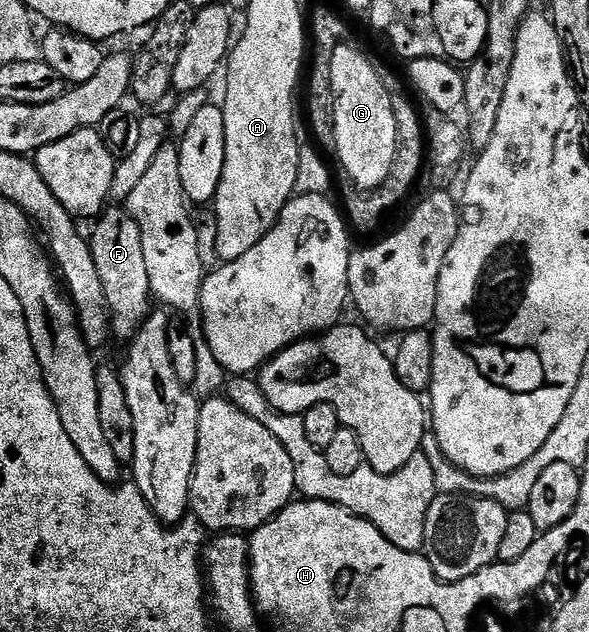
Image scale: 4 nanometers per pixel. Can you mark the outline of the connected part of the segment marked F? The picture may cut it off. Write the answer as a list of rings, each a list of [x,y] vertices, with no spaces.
[[[121,206],[106,207],[96,217],[93,236],[88,237],[93,252],[95,267],[99,272],[103,291],[106,294],[107,306],[112,316],[112,335],[132,341],[145,320],[151,315],[151,278],[147,278],[147,258],[143,258],[143,238],[139,226],[133,217]]]

